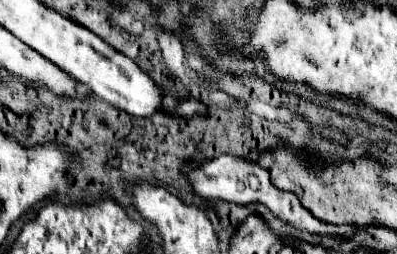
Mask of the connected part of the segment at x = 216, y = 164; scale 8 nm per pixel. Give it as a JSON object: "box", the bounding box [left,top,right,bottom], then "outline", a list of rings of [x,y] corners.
{"box":[183,155,353,237],"outline":[[[219,155],[219,157],[211,159],[211,161],[203,161],[203,165],[199,165],[199,169],[187,169],[187,165],[183,165],[183,179],[191,187],[191,191],[197,193],[203,199],[219,199],[219,201],[239,203],[239,205],[247,205],[247,203],[253,203],[253,201],[263,203],[273,211],[275,217],[279,217],[285,223],[291,223],[299,231],[325,233],[325,235],[343,235],[343,237],[349,237],[353,233],[353,227],[331,225],[331,223],[319,221],[317,217],[313,217],[313,213],[309,213],[309,209],[305,209],[299,203],[299,199],[293,193],[279,191],[271,183],[269,169],[263,169],[263,167],[259,167],[255,163],[243,161],[243,159],[233,157],[233,155]]]}

